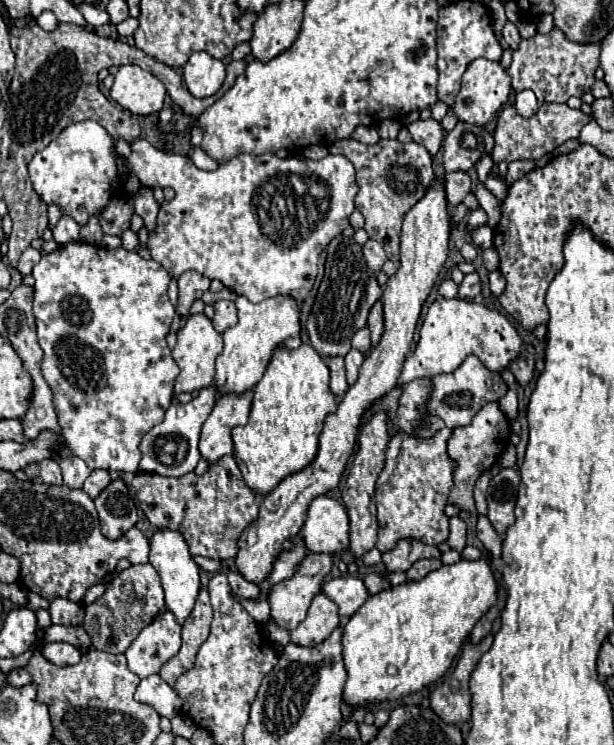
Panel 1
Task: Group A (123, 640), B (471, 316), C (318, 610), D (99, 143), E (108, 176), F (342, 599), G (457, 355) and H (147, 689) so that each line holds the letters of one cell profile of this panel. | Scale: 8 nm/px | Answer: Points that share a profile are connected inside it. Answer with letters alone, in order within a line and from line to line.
A
B G
C
D E
F
H

